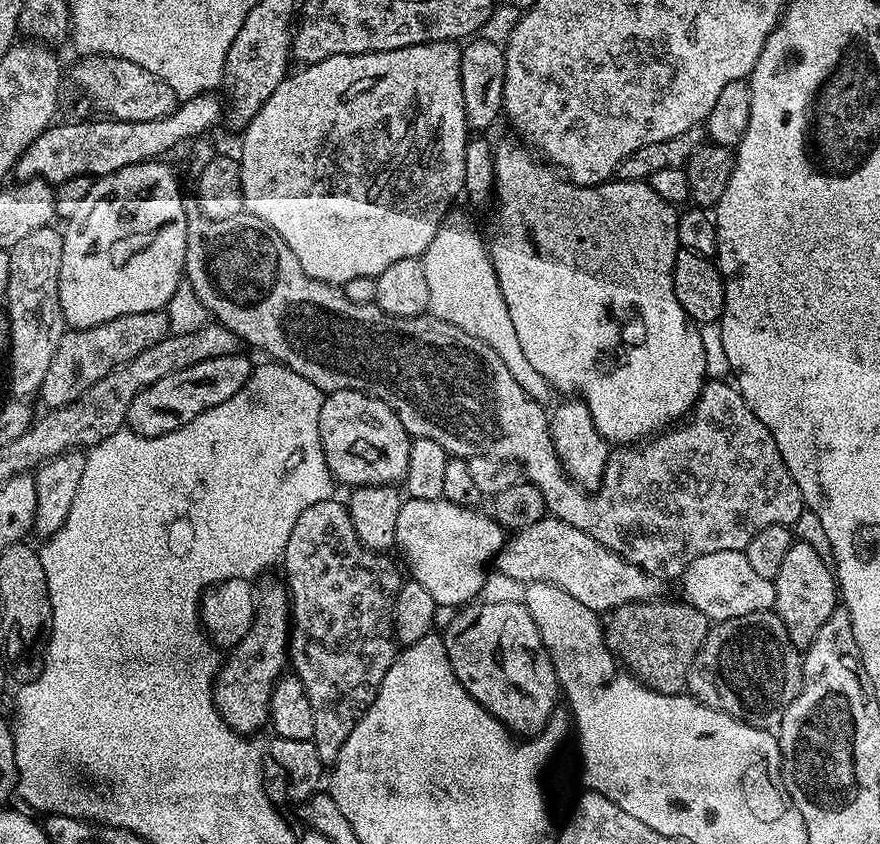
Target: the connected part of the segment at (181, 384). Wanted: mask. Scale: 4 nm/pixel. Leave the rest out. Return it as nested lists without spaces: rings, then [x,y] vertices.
[[[237,354],[226,358],[206,358],[206,362],[198,362],[198,366],[186,366],[186,370],[166,374],[166,378],[158,378],[158,382],[146,386],[146,390],[142,390],[134,398],[134,402],[130,402],[127,427],[140,436],[170,434],[174,430],[186,426],[194,418],[198,418],[198,414],[226,402],[226,398],[234,398],[234,394],[238,394],[238,390],[242,390],[242,386],[246,386],[253,367],[253,361],[248,361],[244,354]]]

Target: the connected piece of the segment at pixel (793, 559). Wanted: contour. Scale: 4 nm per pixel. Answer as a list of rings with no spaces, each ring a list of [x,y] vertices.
[[[794,542],[774,581],[776,586],[774,611],[782,618],[786,634],[790,634],[790,642],[794,642],[801,650],[807,649],[818,634],[818,630],[822,630],[822,622],[826,622],[826,618],[830,618],[830,614],[834,614],[834,610],[838,607],[836,578],[825,553],[821,552],[812,544]]]

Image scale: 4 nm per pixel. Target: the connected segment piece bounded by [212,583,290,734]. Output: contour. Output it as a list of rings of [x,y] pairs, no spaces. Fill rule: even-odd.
[[[283,583],[268,584],[258,592],[256,602],[256,617],[242,642],[231,649],[223,657],[220,670],[216,674],[216,682],[212,690],[212,697],[216,699],[216,708],[220,716],[234,731],[241,734],[256,734],[260,727],[269,723],[268,707],[272,701],[272,691],[277,680],[280,679],[289,659],[288,641],[290,639],[290,597],[288,589]]]

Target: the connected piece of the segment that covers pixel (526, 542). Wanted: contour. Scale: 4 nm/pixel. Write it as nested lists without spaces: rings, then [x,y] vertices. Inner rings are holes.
[[[545,515],[534,526],[519,529],[513,536],[516,537],[507,541],[498,557],[498,571],[526,585],[546,582],[558,586],[594,613],[611,614],[615,608],[654,600],[661,595],[662,582],[658,577],[626,562],[614,550],[602,546],[602,542],[590,538],[590,534],[555,516]]]

